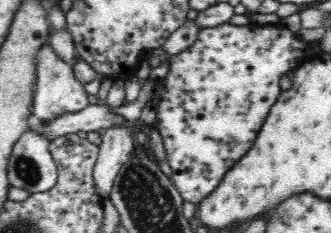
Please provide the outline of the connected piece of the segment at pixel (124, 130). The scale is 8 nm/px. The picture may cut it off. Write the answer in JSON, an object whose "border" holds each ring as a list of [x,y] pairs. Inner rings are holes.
{"border":[[[116,123],[106,128],[94,166],[94,183],[100,195],[108,198],[115,176],[130,158],[134,148],[134,135],[128,123]]]}

